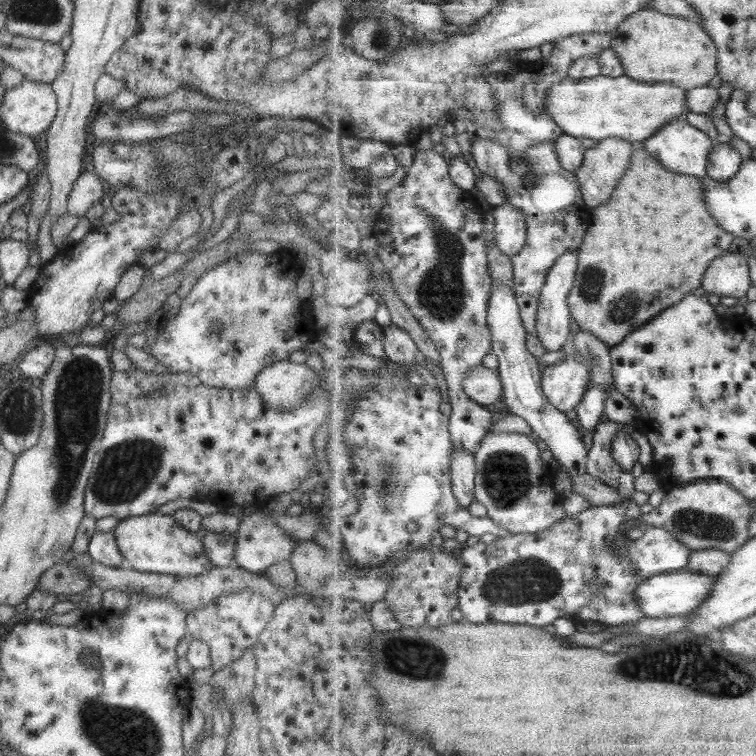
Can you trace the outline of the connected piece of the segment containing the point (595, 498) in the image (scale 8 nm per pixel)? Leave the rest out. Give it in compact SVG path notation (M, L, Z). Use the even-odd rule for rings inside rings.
M589 473L574 476L572 481L574 492L584 496L592 506L615 506L629 499L622 498L622 494L618 490Z

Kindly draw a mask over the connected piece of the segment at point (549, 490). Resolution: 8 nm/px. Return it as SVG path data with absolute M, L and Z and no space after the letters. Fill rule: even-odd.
M489 432L475 452L477 499L488 508L488 515L512 534L535 534L567 517L564 498L555 490L555 474L541 461L534 439L529 434Z

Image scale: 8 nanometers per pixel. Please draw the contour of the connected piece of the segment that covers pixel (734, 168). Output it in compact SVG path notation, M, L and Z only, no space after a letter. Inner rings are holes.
M716 143L708 162L708 176L719 182L731 180L741 170L744 160L729 143Z

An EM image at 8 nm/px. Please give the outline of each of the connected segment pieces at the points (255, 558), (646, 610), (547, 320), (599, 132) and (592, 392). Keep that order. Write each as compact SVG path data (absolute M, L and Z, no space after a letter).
M259 510L240 519L239 528L235 532L235 548L233 563L239 568L252 573L263 573L267 566L278 560L288 560L297 541L289 538L273 520L268 517L266 510Z
M688 568L645 579L635 592L639 608L645 618L669 618L673 616L688 616L711 596L712 588L716 586L718 576L699 574Z
M575 251L565 253L551 267L550 273L546 278L546 284L542 288L539 299L537 336L543 342L547 352L559 350L570 338L571 324L574 319L569 307L569 295L576 281L578 266L579 255Z
M603 74L575 80L569 76L553 85L546 94L546 109L551 118L563 129L564 134L575 138L622 138L642 145L662 126L689 113L686 107L686 90L671 82L645 83L626 74L617 78Z
M591 382L586 394L583 395L583 400L576 408L579 426L581 426L579 430L583 432L587 440L592 440L596 426L602 422L601 414L605 410L607 397L606 389L601 389L597 383Z

